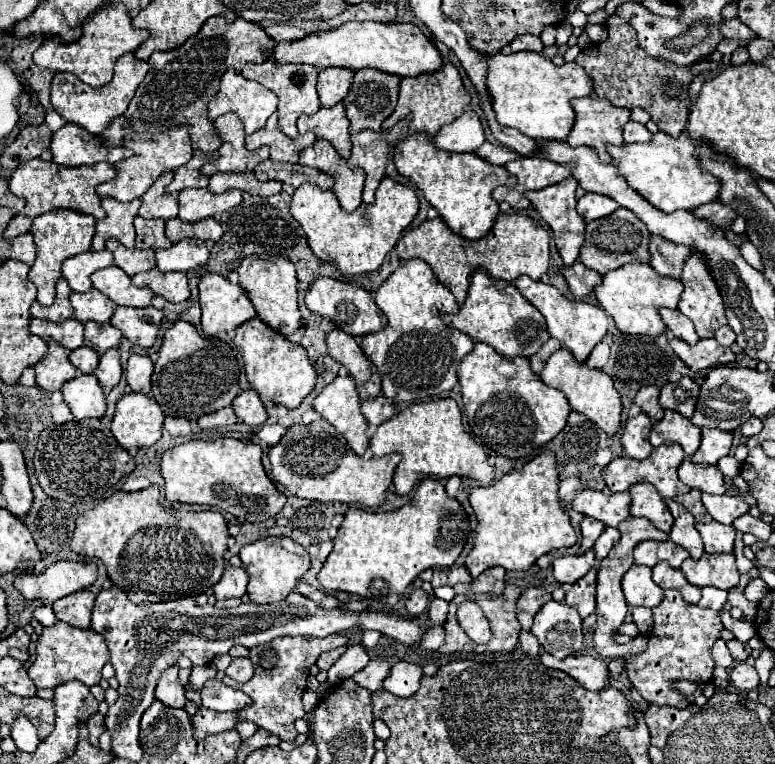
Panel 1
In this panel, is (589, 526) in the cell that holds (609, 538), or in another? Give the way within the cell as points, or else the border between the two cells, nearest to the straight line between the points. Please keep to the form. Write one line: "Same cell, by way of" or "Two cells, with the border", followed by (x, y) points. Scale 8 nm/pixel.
Two cells, with the border (593, 549), (596, 539), (598, 539), (598, 537), (602, 535), (604, 529), (606, 529), (607, 526)

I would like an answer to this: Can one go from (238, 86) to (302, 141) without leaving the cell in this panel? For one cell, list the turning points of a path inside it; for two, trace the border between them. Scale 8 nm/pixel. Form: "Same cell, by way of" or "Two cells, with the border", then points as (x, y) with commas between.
Two cells, with the border (247, 136), (254, 133), (254, 131), (263, 128), (263, 126), (266, 124), (266, 121), (270, 118), (270, 115), (272, 115), (272, 113), (277, 112)

